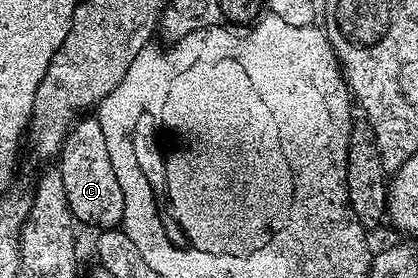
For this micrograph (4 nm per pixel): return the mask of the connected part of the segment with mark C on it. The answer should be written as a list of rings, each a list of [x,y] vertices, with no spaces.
[[[86,115],[75,121],[74,128],[62,145],[56,171],[64,179],[64,195],[68,195],[68,207],[79,226],[91,225],[94,231],[117,229],[124,219],[124,195],[116,171],[112,171],[112,159],[108,159],[108,143],[104,143],[104,131],[100,131],[97,116]]]

